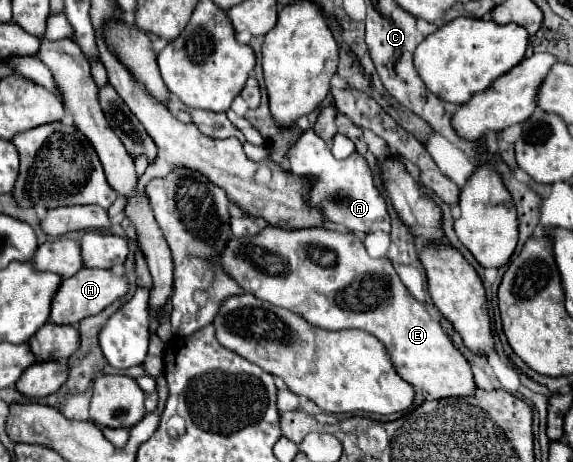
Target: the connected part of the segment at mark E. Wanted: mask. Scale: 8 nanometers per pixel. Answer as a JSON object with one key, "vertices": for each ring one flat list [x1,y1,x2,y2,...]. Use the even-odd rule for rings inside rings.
{"vertices":[[268,225,266,229,258,231,258,235,232,237,226,243,226,249,222,249,222,253,216,257,216,263,222,265,226,273,234,277,234,281,246,293,252,293,258,299,264,299,276,307,294,311,314,327,330,331,364,329,372,333,384,343,396,373,410,385,428,393,430,397,442,399,442,397,462,397,474,393,476,385,472,381,472,369,464,359,464,355,452,345,440,323,428,315,424,303,416,301,408,293,398,273,394,271,392,263,386,259,372,259,366,253,364,243,356,235,318,227,290,231]]}

